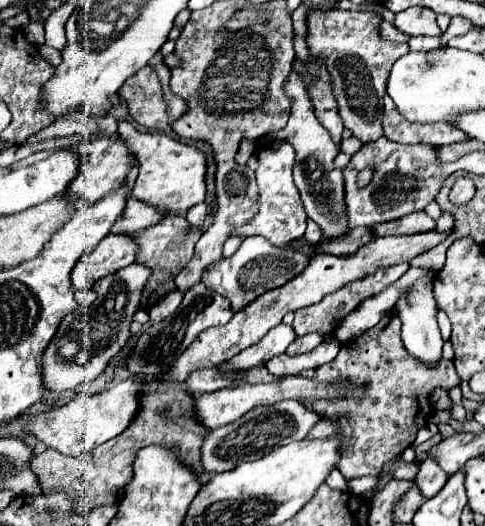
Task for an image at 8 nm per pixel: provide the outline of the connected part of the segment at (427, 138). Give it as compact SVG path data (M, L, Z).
M383 96L383 100L385 100L383 128L385 128L385 136L393 142L443 146L443 144L467 140L467 136L463 136L463 132L459 132L457 128L451 128L447 122L433 122L433 124L409 122L403 116L399 116L395 102L389 96Z

